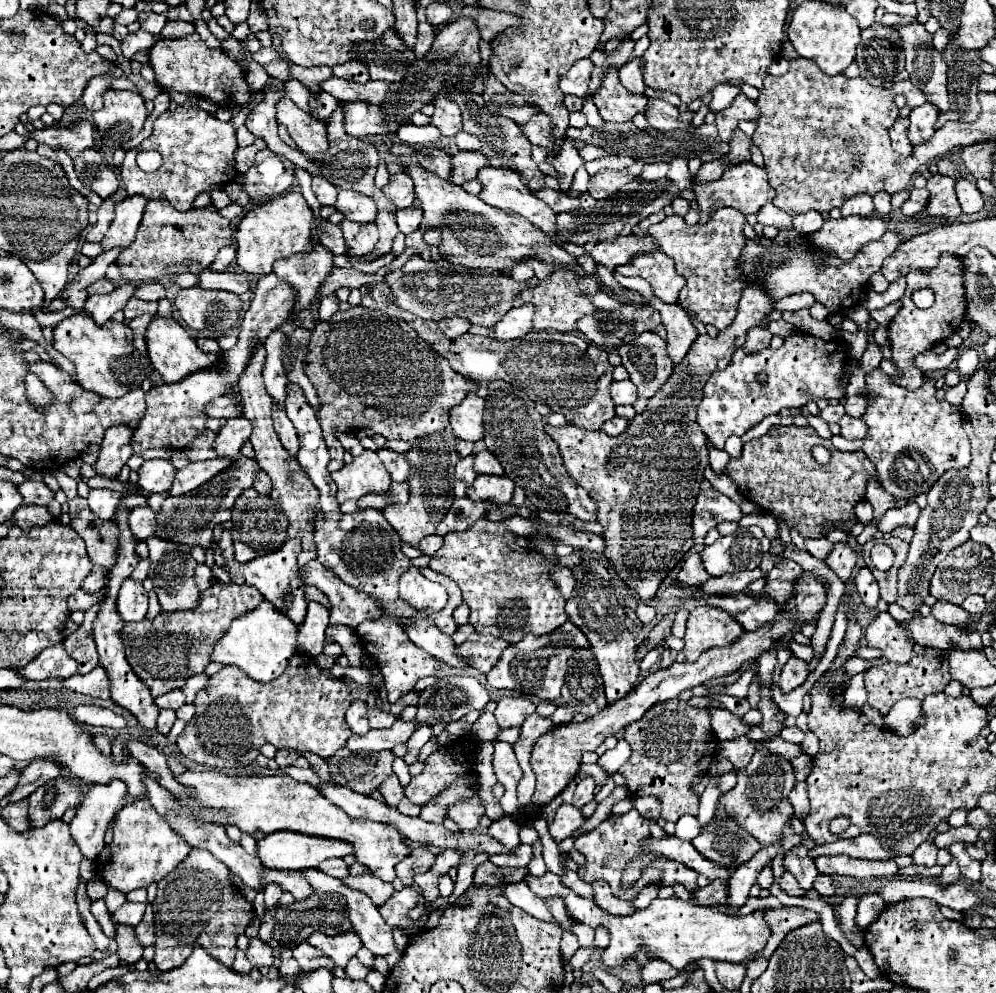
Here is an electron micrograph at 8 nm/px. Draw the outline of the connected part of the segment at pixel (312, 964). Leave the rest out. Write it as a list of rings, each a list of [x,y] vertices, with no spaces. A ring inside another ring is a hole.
[[[307,942],[293,948],[293,958],[299,962],[303,972],[313,972],[317,968],[327,968],[331,974],[335,972],[335,962],[331,958],[327,958],[319,948],[315,948]]]

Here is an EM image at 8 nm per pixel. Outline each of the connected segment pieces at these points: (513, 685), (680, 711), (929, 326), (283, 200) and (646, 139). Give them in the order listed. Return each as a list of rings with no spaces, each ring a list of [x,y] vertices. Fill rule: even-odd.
[[[569,620],[551,634],[545,634],[545,636],[527,634],[521,642],[511,644],[507,650],[503,650],[503,656],[499,656],[499,662],[487,674],[487,682],[491,688],[519,690],[521,694],[533,694],[541,700],[557,702],[561,698],[567,660],[575,650],[585,648],[585,644],[589,646],[585,634],[579,628],[575,628],[575,624]]]
[[[665,700],[647,710],[643,720],[623,730],[623,740],[631,746],[631,758],[621,766],[631,796],[655,796],[661,800],[661,818],[677,822],[681,816],[697,816],[699,796],[693,792],[693,778],[705,774],[717,754],[717,740],[711,732],[707,708],[695,708],[687,700]]]
[[[943,254],[941,262],[937,268],[923,272],[923,270],[915,270],[907,274],[907,290],[901,298],[903,306],[899,308],[899,312],[891,318],[887,332],[889,332],[889,348],[891,348],[891,362],[893,366],[899,370],[897,376],[891,376],[893,384],[901,384],[907,390],[915,390],[925,382],[925,374],[915,366],[915,356],[923,354],[925,350],[933,348],[935,344],[951,338],[961,322],[965,320],[965,312],[967,312],[967,298],[965,298],[965,280],[963,280],[963,272],[965,266],[957,256],[951,254]],[[919,288],[929,288],[935,294],[935,304],[927,310],[921,310],[913,304],[911,294]]]
[[[287,192],[275,200],[255,204],[237,224],[237,266],[253,276],[263,276],[271,272],[271,266],[279,258],[289,258],[293,254],[311,252],[311,228],[315,216],[299,192]]]
[[[603,122],[597,128],[585,126],[585,128],[569,128],[565,132],[565,138],[581,142],[581,144],[591,144],[591,146],[599,146],[609,150],[615,156],[631,156],[635,160],[643,160],[643,162],[669,162],[675,156],[683,156],[683,158],[699,158],[701,162],[713,162],[723,158],[729,152],[727,142],[719,140],[717,136],[717,128],[715,124],[703,124],[701,128],[693,128],[691,132],[659,132],[651,126],[647,126],[645,130],[637,128],[633,122],[623,122],[623,124],[611,124],[611,122]]]

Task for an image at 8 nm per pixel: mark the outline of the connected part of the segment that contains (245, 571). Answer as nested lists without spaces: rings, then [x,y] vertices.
[[[223,530],[219,548],[221,548],[223,556],[227,558],[227,570],[229,570],[229,576],[235,584],[245,584],[245,586],[257,588],[259,594],[267,602],[271,602],[275,608],[279,608],[283,614],[287,614],[295,624],[303,622],[303,618],[307,614],[307,600],[305,600],[305,594],[303,594],[303,582],[299,580],[299,564],[297,564],[297,556],[301,552],[299,540],[287,540],[281,550],[277,550],[273,554],[259,556],[259,558],[247,562],[247,564],[241,564],[233,558],[233,544],[231,544],[229,530]]]

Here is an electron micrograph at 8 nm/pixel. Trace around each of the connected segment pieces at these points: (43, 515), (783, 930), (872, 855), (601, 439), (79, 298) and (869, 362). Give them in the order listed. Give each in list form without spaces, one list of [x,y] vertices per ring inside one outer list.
[[[19,506],[19,510],[13,514],[13,522],[19,528],[33,528],[33,526],[43,526],[55,520],[55,516],[49,514],[45,506]]]
[[[768,908],[764,909],[765,920],[770,925],[771,937],[767,946],[762,951],[762,955],[769,959],[777,944],[785,938],[787,932],[795,930],[795,928],[801,928],[805,924],[811,924],[811,922],[819,922],[819,914],[817,912],[811,912],[811,910],[805,910],[805,908]]]
[[[861,834],[851,840],[835,840],[825,846],[817,846],[811,852],[811,858],[817,856],[835,856],[835,854],[847,854],[853,858],[869,858],[869,860],[891,860],[897,856],[897,852],[887,850],[881,846],[881,842],[871,834]]]
[[[761,284],[745,286],[735,322],[729,328],[721,330],[715,340],[705,334],[691,344],[685,358],[673,368],[673,374],[667,380],[667,384],[653,398],[647,400],[645,412],[637,414],[631,420],[631,430],[613,438],[601,430],[589,432],[571,424],[561,428],[547,426],[547,432],[559,446],[559,454],[565,462],[569,476],[573,476],[575,482],[583,486],[593,500],[597,500],[597,522],[603,526],[601,536],[607,548],[603,556],[609,560],[619,580],[623,580],[625,586],[633,590],[635,592],[633,596],[639,600],[655,598],[655,592],[659,590],[661,582],[669,576],[669,572],[685,558],[685,554],[693,546],[691,516],[693,516],[695,496],[699,496],[703,472],[709,466],[707,436],[703,434],[703,430],[695,420],[699,400],[703,398],[703,384],[711,376],[711,372],[721,370],[731,362],[733,352],[745,342],[747,330],[759,326],[761,320],[773,310],[773,304],[775,302],[771,300],[771,296],[765,292]]]
[[[113,248],[113,250],[109,250],[109,252],[99,254],[87,268],[83,268],[83,270],[67,284],[67,288],[59,294],[59,298],[63,298],[69,308],[73,308],[73,310],[83,310],[85,300],[87,300],[87,296],[89,296],[89,294],[87,294],[87,288],[89,288],[93,282],[97,282],[99,278],[105,278],[107,266],[115,262],[115,258],[119,256],[119,252],[121,252],[119,248]]]
[[[869,338],[869,346],[867,346],[863,358],[859,360],[859,366],[861,366],[861,368],[865,370],[865,374],[867,374],[867,372],[879,368],[879,362],[881,362],[881,360],[883,360],[883,356],[881,356],[881,352],[879,352],[879,346],[875,344],[873,338]]]

